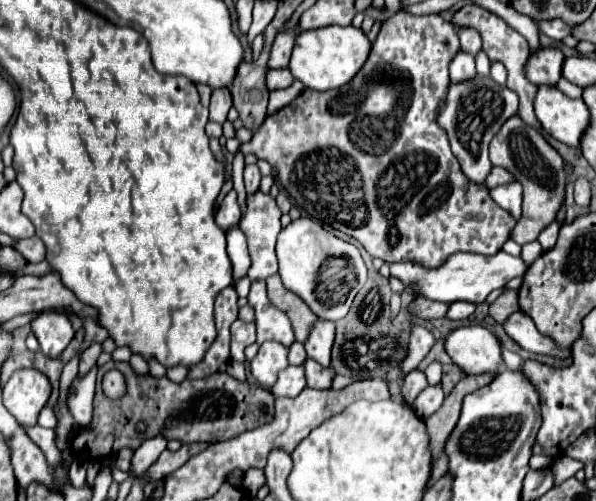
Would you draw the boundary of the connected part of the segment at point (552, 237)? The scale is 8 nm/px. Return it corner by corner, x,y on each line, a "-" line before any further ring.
554,221
554,223
550,223
550,225
546,227
546,231
540,231
540,235
538,235
538,243
542,245
544,251
548,251
550,247
556,245
558,229
560,229
560,225
558,225
558,221

